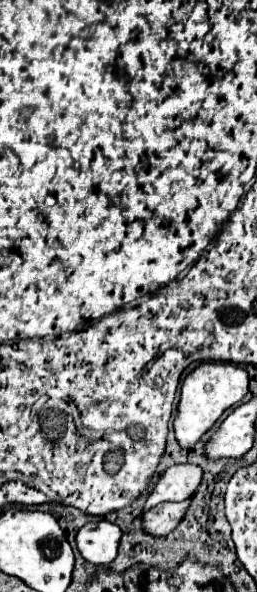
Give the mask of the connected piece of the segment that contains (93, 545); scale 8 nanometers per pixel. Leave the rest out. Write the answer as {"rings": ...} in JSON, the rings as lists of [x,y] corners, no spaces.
{"rings":[[[100,521],[98,525],[86,523],[78,535],[76,543],[82,557],[94,565],[108,565],[118,555],[118,545],[122,539],[122,529],[116,523]]]}

